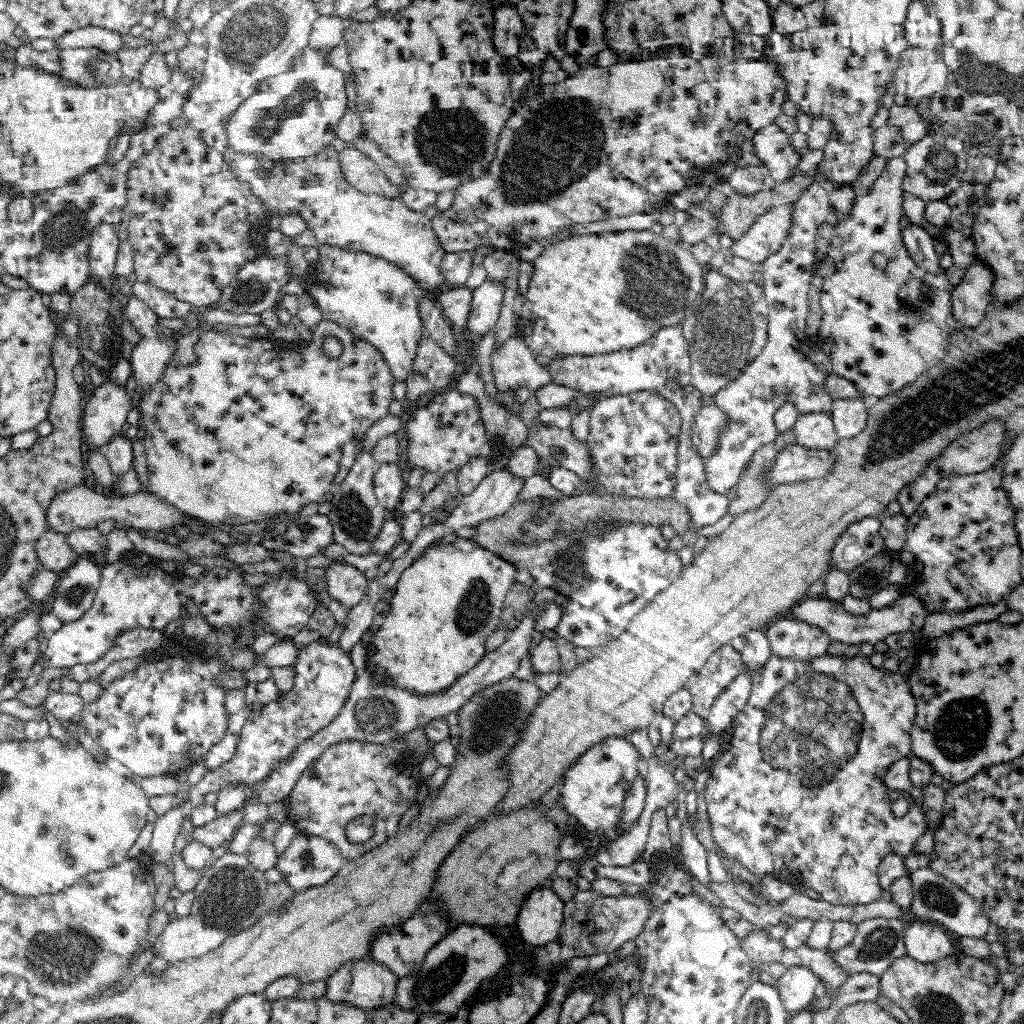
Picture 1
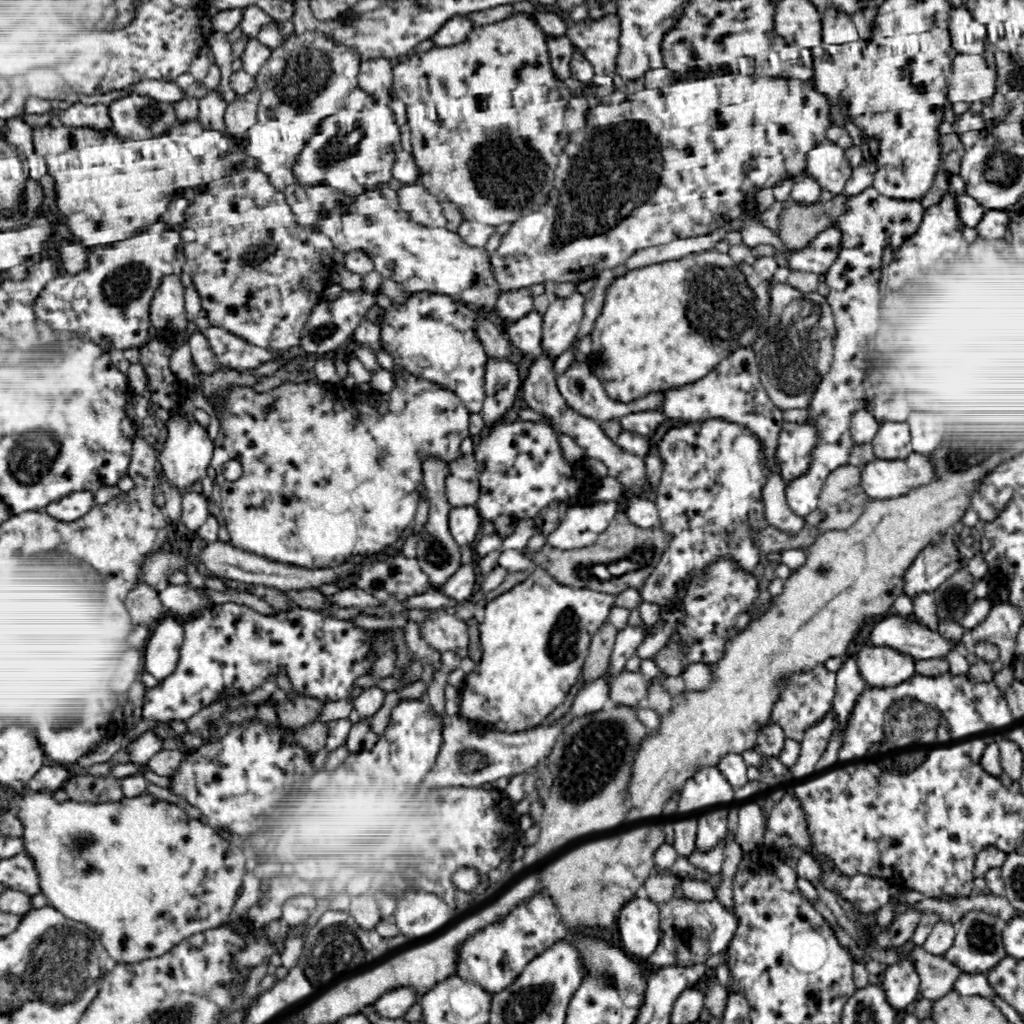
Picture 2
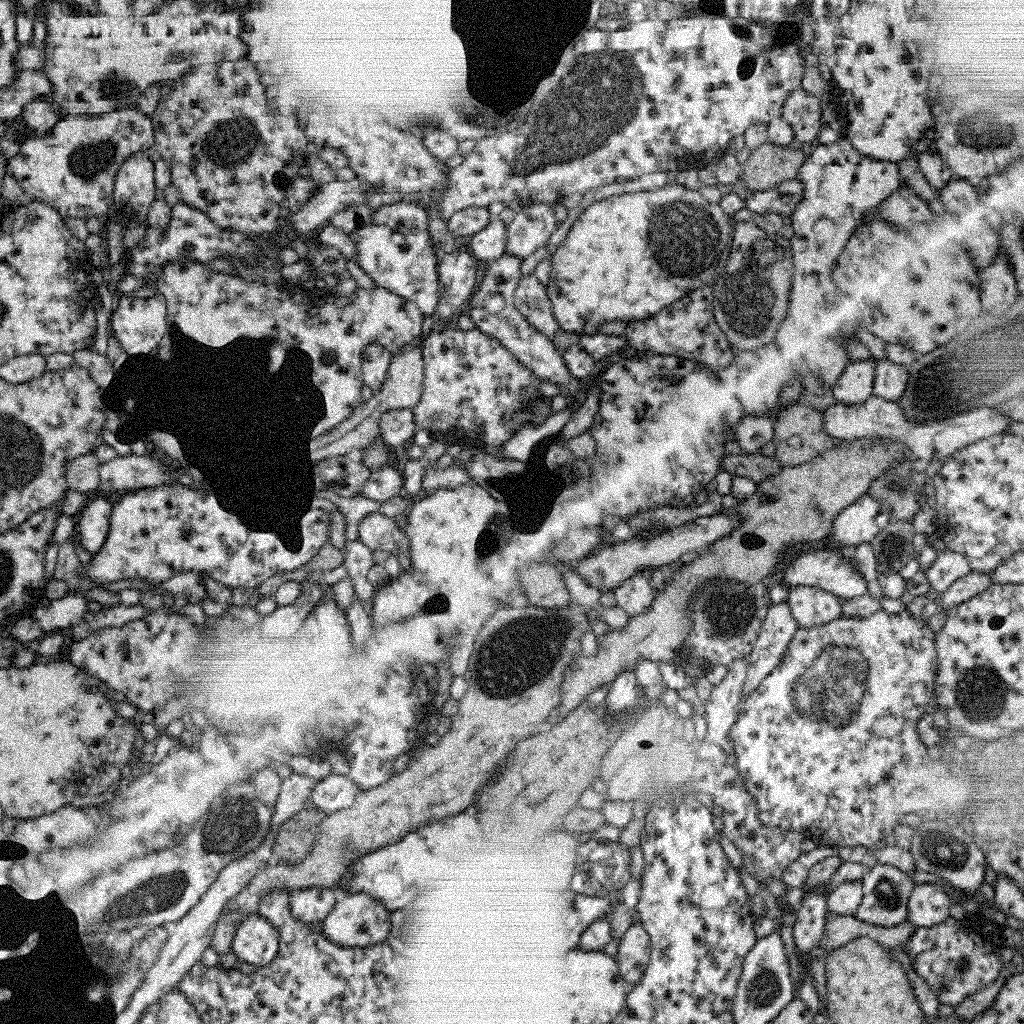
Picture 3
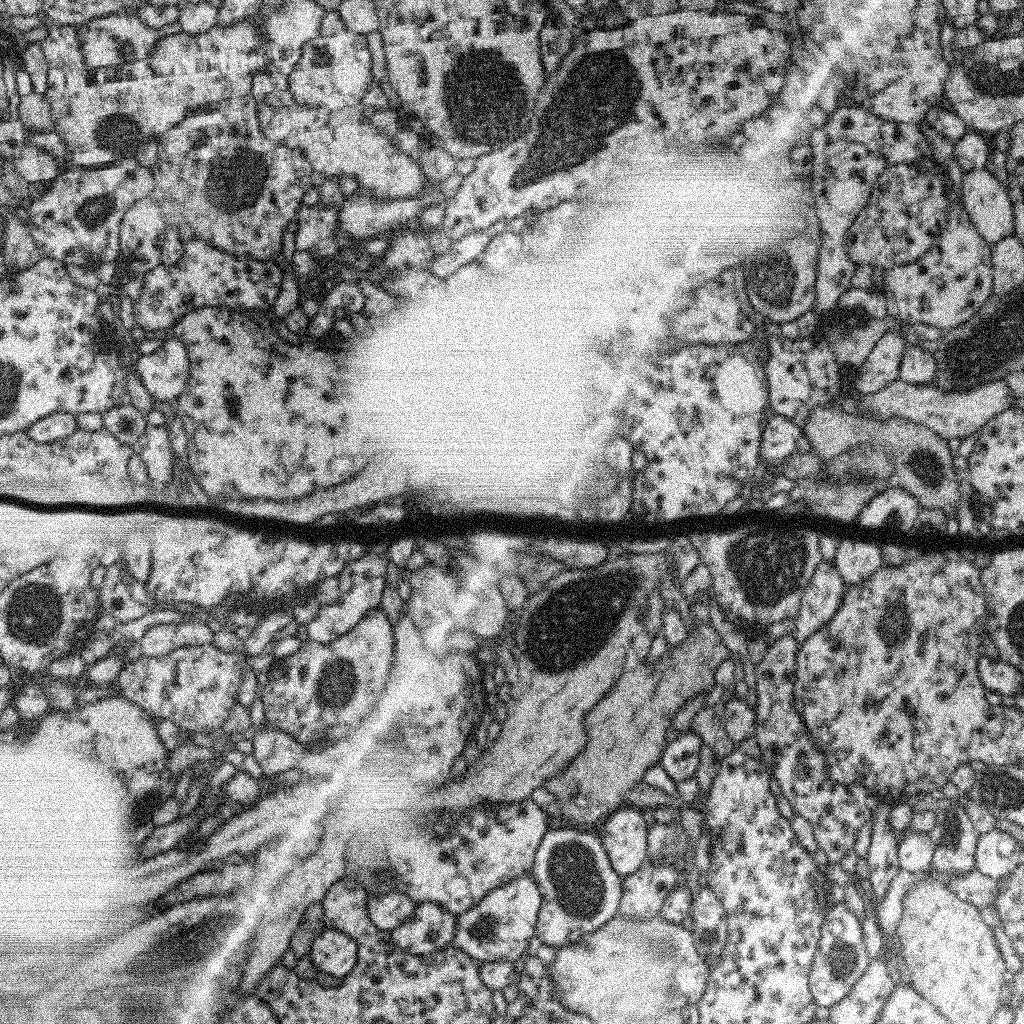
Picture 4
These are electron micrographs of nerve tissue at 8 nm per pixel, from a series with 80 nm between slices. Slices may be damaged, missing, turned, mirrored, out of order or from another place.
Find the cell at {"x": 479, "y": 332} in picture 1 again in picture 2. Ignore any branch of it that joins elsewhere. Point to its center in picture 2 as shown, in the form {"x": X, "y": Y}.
{"x": 561, "y": 322}

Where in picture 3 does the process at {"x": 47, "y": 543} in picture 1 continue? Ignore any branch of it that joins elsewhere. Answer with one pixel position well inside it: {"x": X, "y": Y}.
{"x": 83, "y": 474}

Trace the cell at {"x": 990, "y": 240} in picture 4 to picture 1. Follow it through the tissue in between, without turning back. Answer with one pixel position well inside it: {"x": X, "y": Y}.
{"x": 920, "y": 246}

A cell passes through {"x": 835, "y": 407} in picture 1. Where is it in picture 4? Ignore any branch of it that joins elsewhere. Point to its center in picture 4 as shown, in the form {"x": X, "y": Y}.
{"x": 917, "y": 366}

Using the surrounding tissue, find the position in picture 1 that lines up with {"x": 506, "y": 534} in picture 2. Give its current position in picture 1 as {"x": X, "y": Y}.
{"x": 425, "y": 496}

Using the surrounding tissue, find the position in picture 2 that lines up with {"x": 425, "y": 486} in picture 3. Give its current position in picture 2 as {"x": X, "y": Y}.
{"x": 493, "y": 582}

